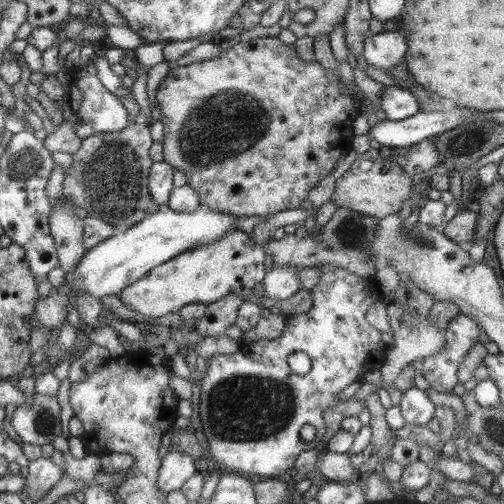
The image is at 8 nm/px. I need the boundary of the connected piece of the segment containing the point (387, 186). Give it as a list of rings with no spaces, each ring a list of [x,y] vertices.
[[[370,148],[364,156],[357,156],[350,169],[337,178],[330,200],[336,208],[344,208],[363,216],[380,219],[388,214],[397,213],[405,200],[408,199],[410,202],[413,184],[411,177],[407,176],[400,166],[387,157],[379,155],[378,150]]]

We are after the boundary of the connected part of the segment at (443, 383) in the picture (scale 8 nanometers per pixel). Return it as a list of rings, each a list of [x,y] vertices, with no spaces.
[[[460,313],[443,331],[443,351],[420,360],[417,365],[425,382],[435,392],[449,393],[457,384],[456,372],[467,351],[479,342],[480,328]]]

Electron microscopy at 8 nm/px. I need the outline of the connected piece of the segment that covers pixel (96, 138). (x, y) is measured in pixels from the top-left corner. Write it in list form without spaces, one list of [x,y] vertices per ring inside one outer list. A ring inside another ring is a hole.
[[[140,120],[117,132],[93,133],[80,140],[72,162],[64,172],[61,194],[74,206],[83,208],[86,216],[111,224],[113,230],[124,230],[157,212],[159,206],[148,193],[148,170],[151,159],[147,150],[152,140],[149,126]]]

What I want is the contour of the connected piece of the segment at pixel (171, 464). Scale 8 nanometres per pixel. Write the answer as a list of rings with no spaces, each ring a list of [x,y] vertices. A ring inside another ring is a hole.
[[[168,451],[162,457],[158,475],[156,478],[156,489],[163,495],[174,490],[180,490],[183,483],[198,471],[198,462],[189,454],[179,451]]]

